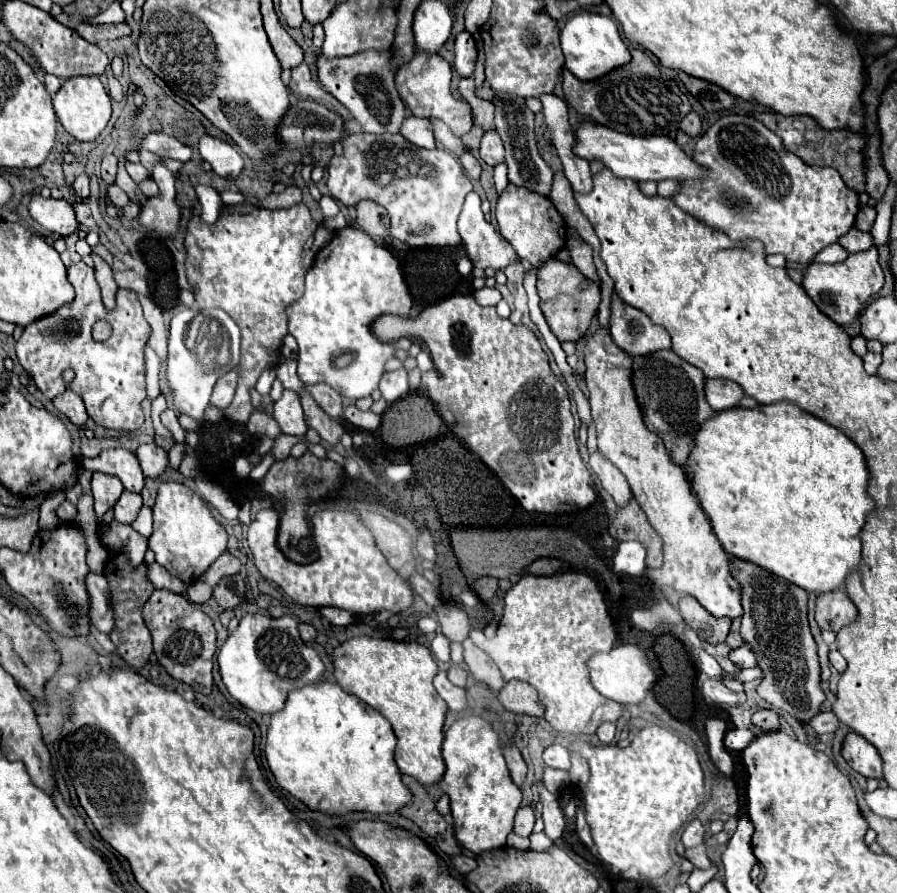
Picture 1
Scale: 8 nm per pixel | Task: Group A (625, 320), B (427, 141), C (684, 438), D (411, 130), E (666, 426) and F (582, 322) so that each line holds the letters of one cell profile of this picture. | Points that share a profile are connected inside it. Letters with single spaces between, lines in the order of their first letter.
A
B D
C E
F

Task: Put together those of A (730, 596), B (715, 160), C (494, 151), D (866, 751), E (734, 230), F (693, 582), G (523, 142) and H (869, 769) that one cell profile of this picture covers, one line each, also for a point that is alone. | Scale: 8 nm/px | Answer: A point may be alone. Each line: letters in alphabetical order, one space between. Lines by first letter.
A F
B E
C
D H
G

